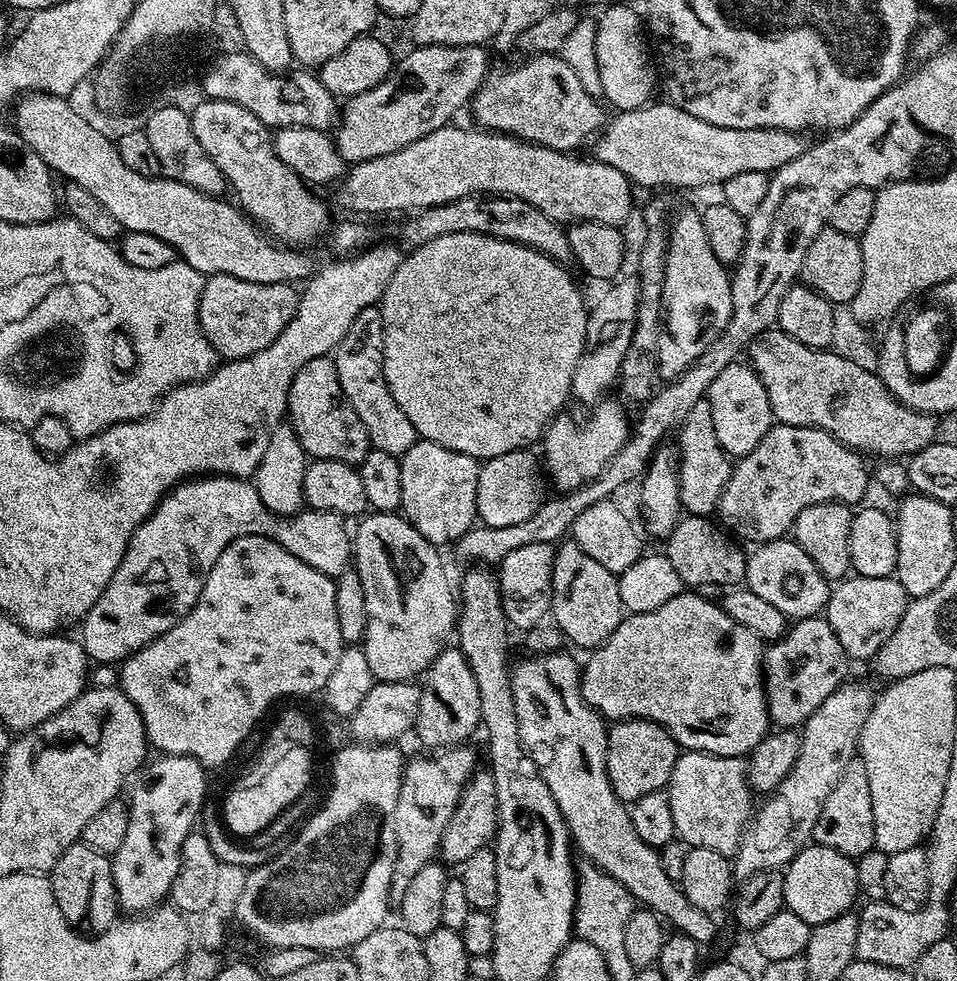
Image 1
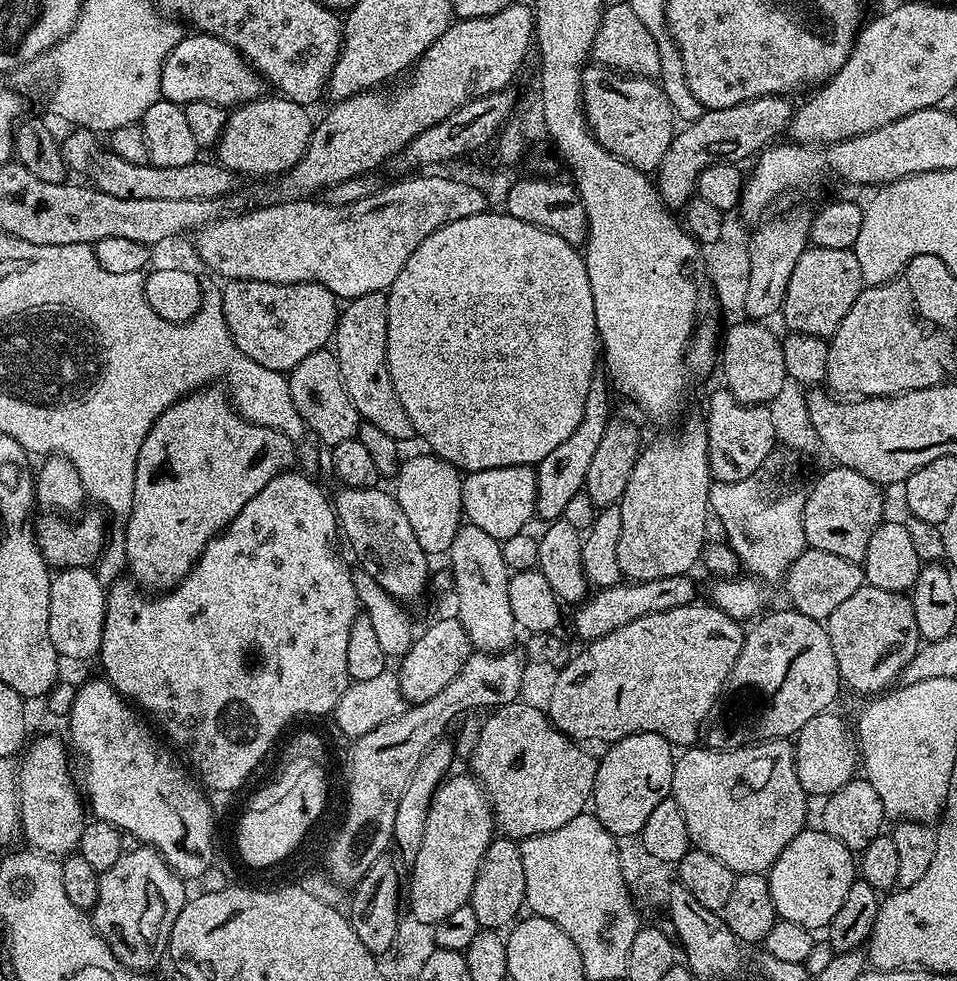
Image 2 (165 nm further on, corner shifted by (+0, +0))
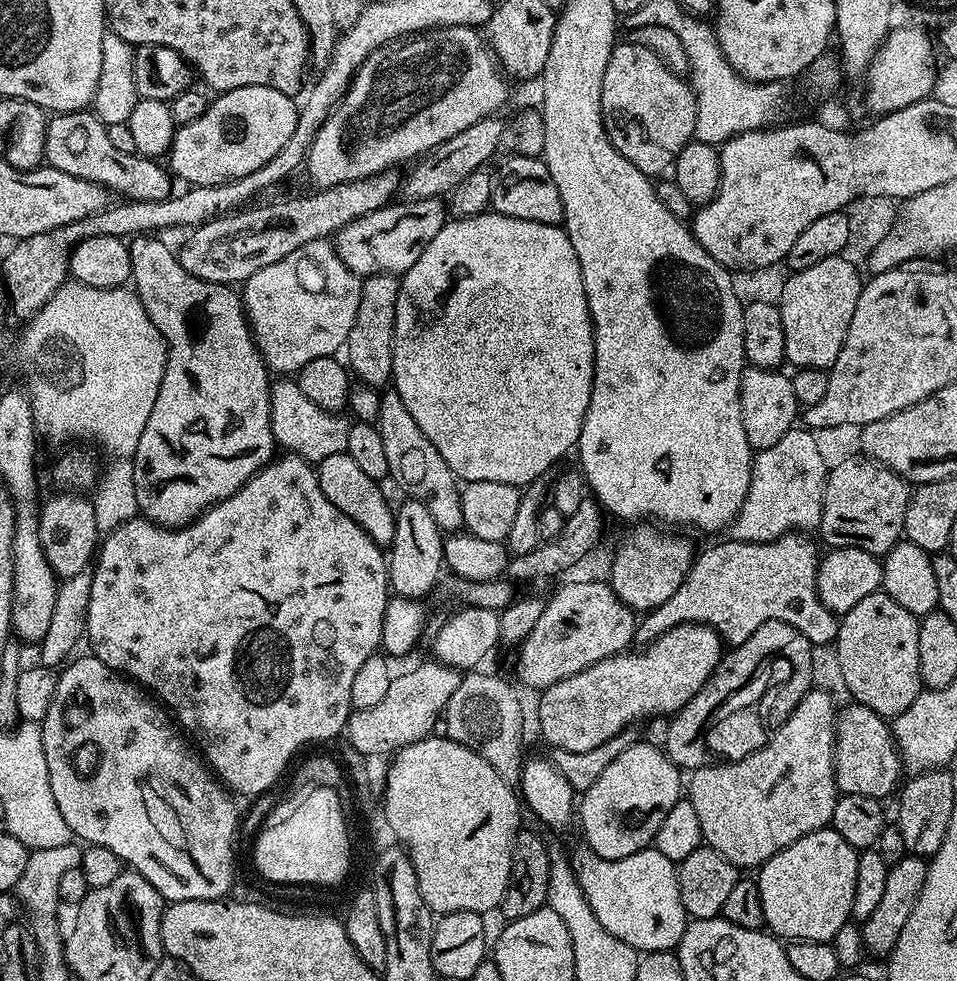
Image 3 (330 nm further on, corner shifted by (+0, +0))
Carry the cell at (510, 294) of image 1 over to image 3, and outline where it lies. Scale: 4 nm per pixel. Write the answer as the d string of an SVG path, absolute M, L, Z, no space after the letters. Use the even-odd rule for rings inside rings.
M486 211L480 216L465 220L449 219L434 234L434 238L422 250L418 262L399 277L400 289L394 314L394 342L392 353L391 387L402 398L406 410L418 422L418 430L434 442L434 450L442 454L446 466L464 482L506 482L527 486L539 481L554 464L580 442L582 422L590 406L590 394L596 365L596 333L592 330L592 315L586 302L586 290L582 286L582 270L578 266L578 254L570 246L570 238L563 227L503 216L500 212Z

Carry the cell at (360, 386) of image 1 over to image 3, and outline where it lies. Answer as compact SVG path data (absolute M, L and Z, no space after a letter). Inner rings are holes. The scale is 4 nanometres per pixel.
M383 272L377 276L367 277L360 285L358 314L354 318L354 326L348 335L346 364L351 375L359 383L368 384L377 390L383 389L392 378L394 314L399 289L400 282L395 275ZM383 384L385 385L383 386Z

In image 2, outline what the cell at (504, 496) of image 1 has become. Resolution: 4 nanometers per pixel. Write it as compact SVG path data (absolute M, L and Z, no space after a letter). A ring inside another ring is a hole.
M498 466L494 470L469 472L463 477L464 520L478 526L498 541L514 538L525 531L536 513L536 470L532 466Z

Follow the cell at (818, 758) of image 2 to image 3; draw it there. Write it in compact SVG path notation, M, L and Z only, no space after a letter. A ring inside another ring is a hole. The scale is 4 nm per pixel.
M855 702L849 703L849 708L841 707L836 717L836 786L843 795L862 794L866 798L883 801L897 791L901 783L902 761L900 749L896 747L896 739L892 736L889 721L879 716L870 706L862 706Z

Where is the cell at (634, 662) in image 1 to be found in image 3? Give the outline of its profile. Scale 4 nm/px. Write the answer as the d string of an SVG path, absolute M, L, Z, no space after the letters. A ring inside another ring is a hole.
M679 624L666 630L657 638L639 649L641 652L625 650L616 656L602 658L602 662L594 662L586 670L578 674L570 674L570 678L562 678L562 682L554 682L554 686L543 689L539 693L540 709L536 716L540 719L540 732L553 745L553 749L561 752L585 752L594 750L594 746L602 746L602 742L610 742L619 732L639 725L639 720L648 720L651 716L671 717L710 678L710 674L718 666L722 655L722 641L708 624Z

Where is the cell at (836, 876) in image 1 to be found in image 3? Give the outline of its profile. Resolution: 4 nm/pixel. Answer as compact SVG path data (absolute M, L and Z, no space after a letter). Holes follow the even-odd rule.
M831 826L798 838L778 854L771 856L758 869L758 883L762 898L762 914L767 931L784 942L793 940L831 941L844 924L852 920L854 882L858 878L858 852Z

